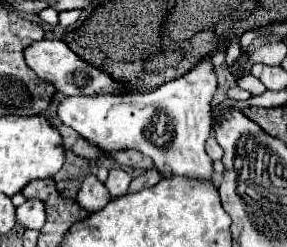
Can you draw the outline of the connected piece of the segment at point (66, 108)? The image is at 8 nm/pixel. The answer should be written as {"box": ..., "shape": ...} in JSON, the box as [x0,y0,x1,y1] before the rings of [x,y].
{"box":[58,58,216,180],"shape":[[[204,58],[196,68],[192,68],[188,74],[156,88],[154,92],[134,92],[134,94],[104,94],[104,96],[72,96],[64,98],[58,104],[58,120],[76,132],[90,140],[92,144],[112,152],[112,150],[126,150],[134,148],[152,158],[154,168],[162,174],[162,178],[172,178],[172,176],[188,176],[194,180],[212,180],[214,178],[214,168],[212,168],[212,158],[204,150],[204,142],[210,136],[212,128],[212,106],[210,100],[216,92],[216,76],[210,64],[210,58]]]}

